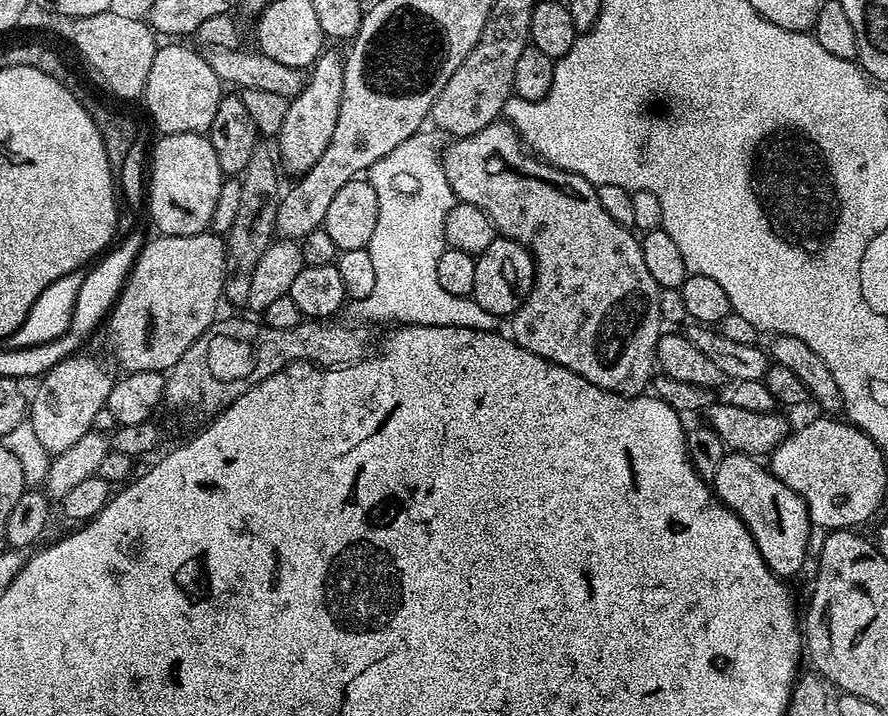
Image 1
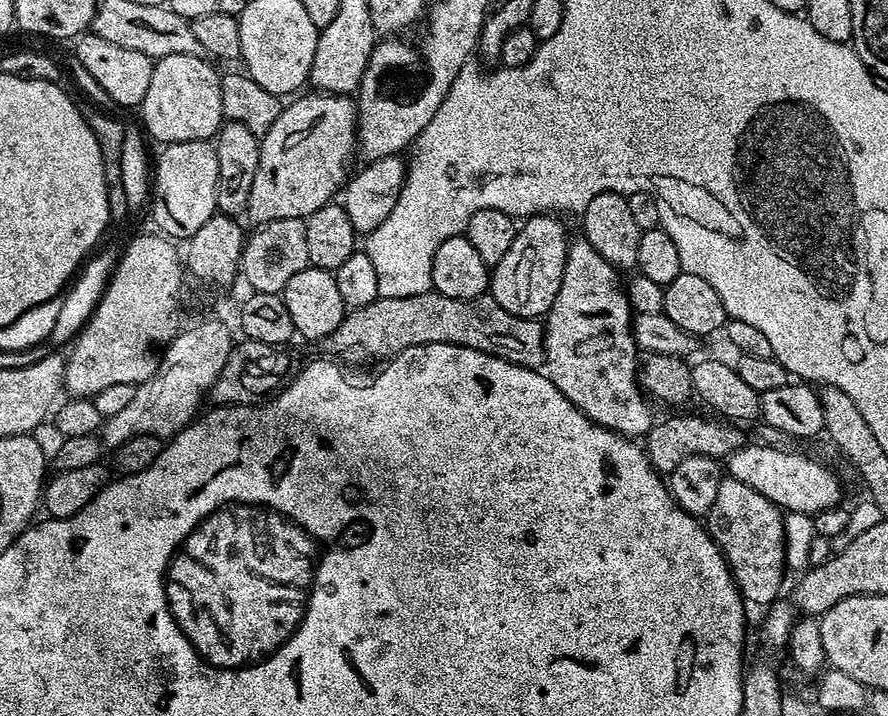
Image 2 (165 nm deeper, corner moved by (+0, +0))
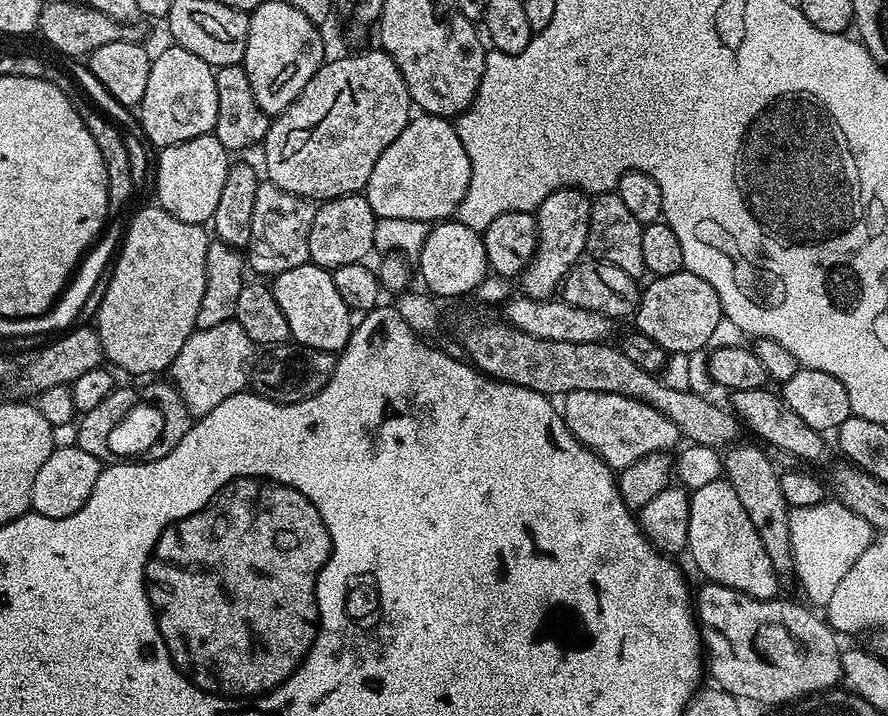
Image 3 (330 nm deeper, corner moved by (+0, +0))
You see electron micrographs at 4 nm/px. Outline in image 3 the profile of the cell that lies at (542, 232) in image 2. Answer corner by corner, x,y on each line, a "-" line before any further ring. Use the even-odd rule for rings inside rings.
560,188
542,201
534,215
538,233
536,252
522,273
522,292
534,300
547,300
557,295
564,275
581,259
585,251
588,223
592,217
592,200
579,188

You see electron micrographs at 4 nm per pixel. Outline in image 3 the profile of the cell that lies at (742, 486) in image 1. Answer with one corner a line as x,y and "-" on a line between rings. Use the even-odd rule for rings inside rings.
727,479
707,482
691,493
686,552
692,555
705,581
745,592
755,600
770,600
777,595
778,577
766,555
766,546
762,546
750,514
742,510
742,502
738,502
738,494
734,494
734,486

